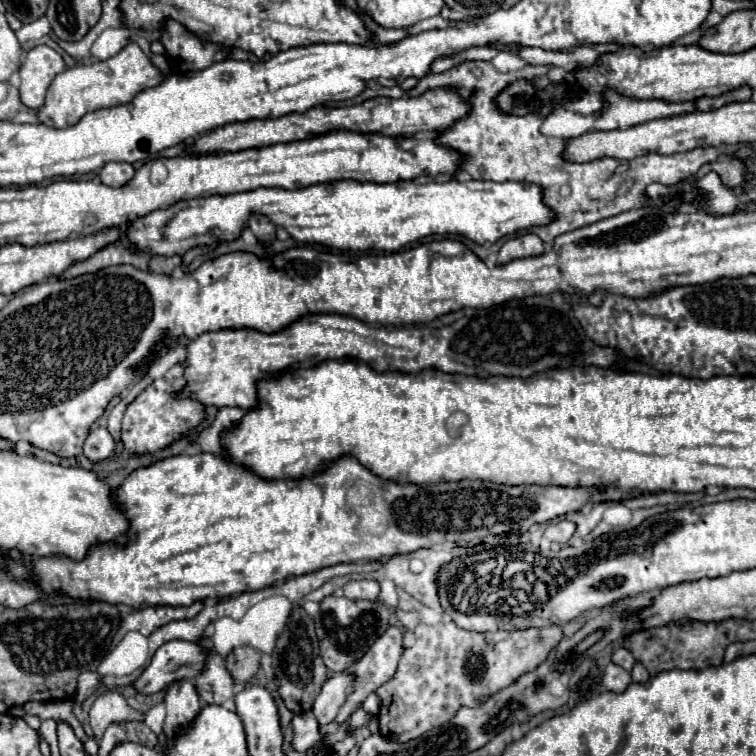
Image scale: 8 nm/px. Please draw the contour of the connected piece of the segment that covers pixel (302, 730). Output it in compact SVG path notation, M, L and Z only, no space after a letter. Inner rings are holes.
M312 712L296 714L292 726L294 726L294 742L292 744L300 752L312 748L314 744L318 744L322 740L320 726L316 724L316 716Z

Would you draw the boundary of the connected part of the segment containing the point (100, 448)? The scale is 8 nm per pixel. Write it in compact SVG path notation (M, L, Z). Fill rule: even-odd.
M96 428L88 434L86 442L84 442L84 456L92 462L98 462L98 460L106 460L114 454L114 440L110 436L110 432L106 428Z

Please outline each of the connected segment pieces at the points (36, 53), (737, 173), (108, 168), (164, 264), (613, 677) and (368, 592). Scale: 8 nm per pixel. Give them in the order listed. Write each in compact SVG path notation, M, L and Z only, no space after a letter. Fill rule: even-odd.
M34 46L20 68L20 100L28 108L40 108L44 104L46 90L56 74L64 72L66 64L62 56L50 46Z
M726 158L726 160L720 160L720 162L716 160L716 162L710 162L710 164L704 164L698 172L698 178L708 174L710 170L720 176L720 180L726 188L738 188L744 182L744 166L738 160L728 160Z
M108 162L100 172L100 180L106 184L106 186L112 186L112 188L120 188L124 184L128 184L128 180L132 180L134 176L134 166L132 164L124 164L124 162Z
M152 256L150 258L150 272L154 274L172 274L176 266L182 264L180 256L172 256L172 258L164 258L164 256Z
M608 664L604 670L604 678L602 684L606 690L610 692L624 692L624 688L628 688L628 684L632 682L630 672L626 672L624 668L616 666L616 664Z
M350 580L344 586L344 596L350 600L376 600L378 592L380 586L374 580Z

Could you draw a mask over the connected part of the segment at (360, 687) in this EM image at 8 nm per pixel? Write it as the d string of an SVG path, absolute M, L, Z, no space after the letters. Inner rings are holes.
M390 626L374 642L374 646L352 666L352 672L356 674L356 686L336 716L338 724L342 724L362 704L362 700L370 692L378 690L382 684L386 684L394 676L398 668L398 660L404 652L402 636L404 634L400 628Z

